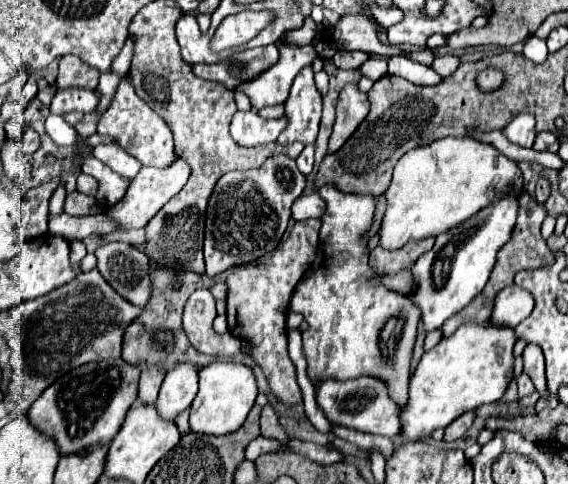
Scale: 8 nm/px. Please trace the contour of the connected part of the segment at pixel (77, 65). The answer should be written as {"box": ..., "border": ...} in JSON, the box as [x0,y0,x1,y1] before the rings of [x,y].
{"box":[56,56,98,88],"border":[[[62,56],[60,70],[56,76],[58,88],[82,86],[82,88],[96,88],[98,86],[98,70],[82,62],[78,56]]]}

